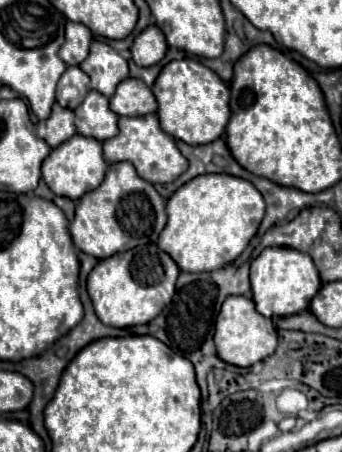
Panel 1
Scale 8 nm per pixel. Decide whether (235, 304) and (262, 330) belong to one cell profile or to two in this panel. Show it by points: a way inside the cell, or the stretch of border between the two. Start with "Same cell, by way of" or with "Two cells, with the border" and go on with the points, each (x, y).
Same cell, by way of (245, 321)

